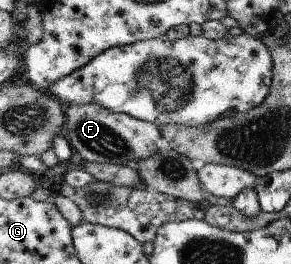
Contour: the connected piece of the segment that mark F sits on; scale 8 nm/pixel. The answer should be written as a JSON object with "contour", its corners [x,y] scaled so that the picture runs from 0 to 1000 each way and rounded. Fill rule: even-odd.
{"contour":[[[292,390],[230,405],[213,508],[247,572],[268,580],[285,610],[464,636],[471,602],[498,602],[540,572],[533,534],[550,519],[543,489],[522,462],[464,451],[416,424],[368,420],[333,390]]]}

